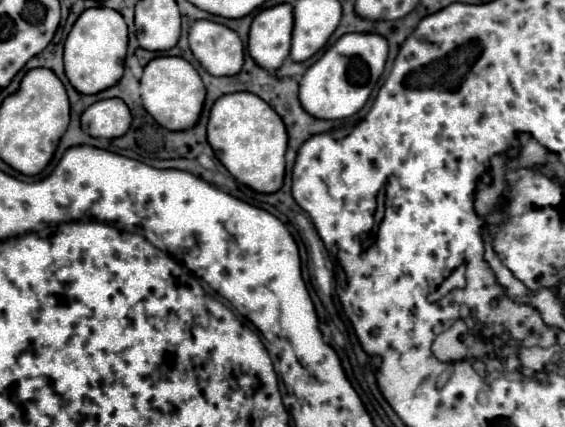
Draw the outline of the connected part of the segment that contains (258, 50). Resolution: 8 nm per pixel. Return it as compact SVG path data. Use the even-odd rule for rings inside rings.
M278 4L262 10L250 26L248 52L254 62L266 70L278 70L290 52L292 6Z

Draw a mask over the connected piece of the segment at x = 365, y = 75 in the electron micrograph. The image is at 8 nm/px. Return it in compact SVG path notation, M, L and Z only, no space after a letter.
M368 32L344 34L302 76L300 80L302 108L308 114L326 120L338 120L356 114L366 104L372 88L382 76L386 56L388 56L388 42L382 34L368 34Z

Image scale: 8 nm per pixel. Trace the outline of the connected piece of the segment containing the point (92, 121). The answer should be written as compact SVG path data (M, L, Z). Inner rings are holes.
M120 98L98 100L82 114L82 130L94 138L120 138L130 122L130 110Z

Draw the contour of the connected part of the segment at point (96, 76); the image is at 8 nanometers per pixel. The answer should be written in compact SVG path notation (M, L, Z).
M88 8L74 22L64 43L65 74L80 94L98 94L122 78L127 50L128 27L122 14L112 8Z

